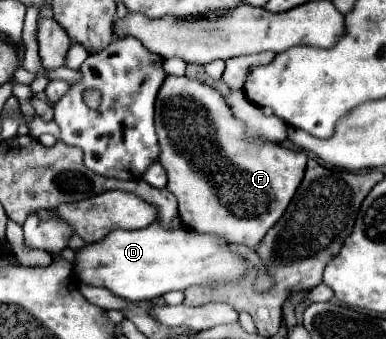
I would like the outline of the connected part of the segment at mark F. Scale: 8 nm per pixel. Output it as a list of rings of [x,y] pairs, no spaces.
[[[175,75],[165,77],[155,103],[155,131],[161,147],[159,163],[165,167],[169,177],[167,189],[179,201],[179,217],[183,227],[195,233],[223,237],[229,243],[255,247],[261,237],[281,219],[305,173],[307,155],[303,151],[291,151],[283,145],[261,141],[245,143],[243,123],[233,117],[221,93],[197,79]]]

